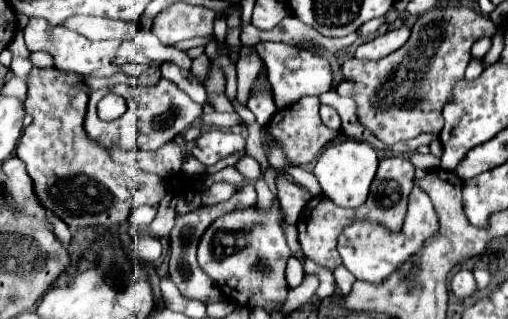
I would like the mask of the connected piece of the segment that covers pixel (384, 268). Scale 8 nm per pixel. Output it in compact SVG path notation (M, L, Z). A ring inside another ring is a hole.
M413 186L413 192L409 196L407 218L399 232L393 232L379 222L357 220L341 232L337 250L343 258L343 266L357 280L367 280L367 282L379 284L379 282L387 280L393 272L397 272L405 262L409 262L409 258L415 256L423 248L425 240L433 238L437 232L439 232L439 220L437 220L437 214L435 214L435 208L433 208L429 196L419 186Z

